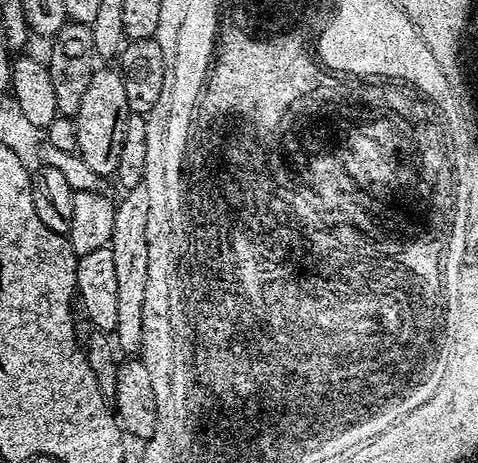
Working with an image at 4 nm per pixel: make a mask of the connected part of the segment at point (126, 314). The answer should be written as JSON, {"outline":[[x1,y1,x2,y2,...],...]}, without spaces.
{"outline":[[142,183,127,190,123,196,124,198,119,198,116,207,114,231,110,242,118,282,118,323,114,337,119,348,124,348,128,355,132,355,139,350,142,343,143,300,146,296,146,275,150,264,150,255,146,248,146,214,150,208,150,198]]}

